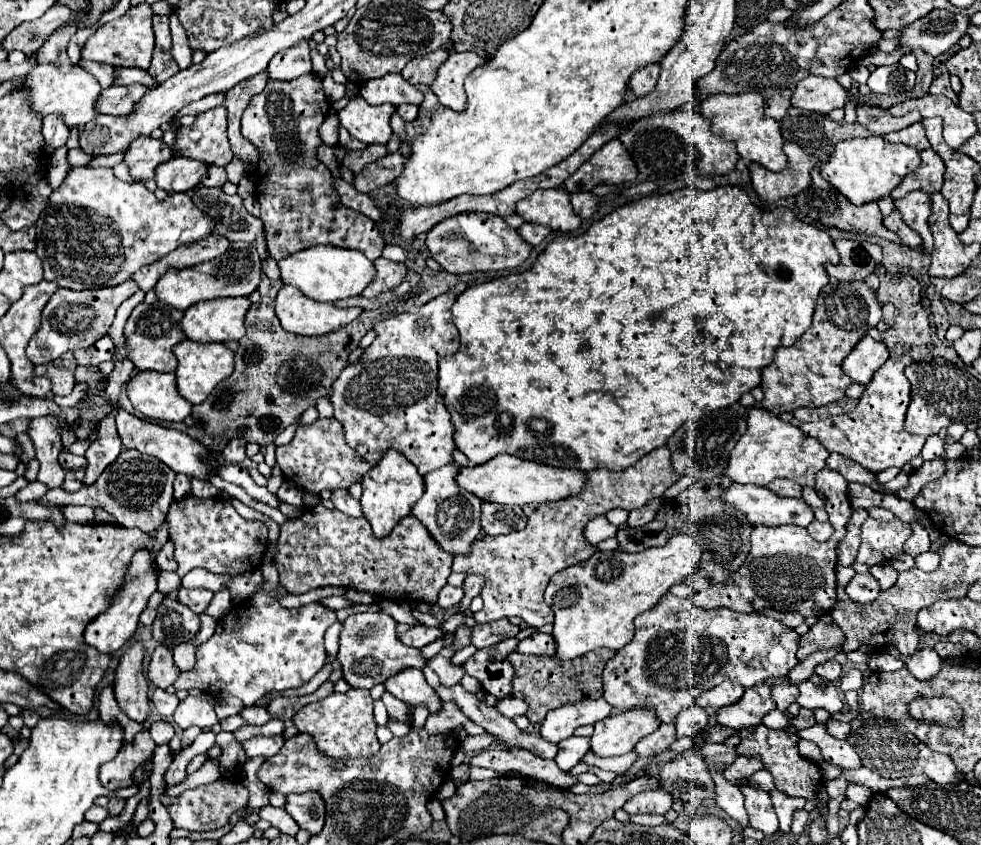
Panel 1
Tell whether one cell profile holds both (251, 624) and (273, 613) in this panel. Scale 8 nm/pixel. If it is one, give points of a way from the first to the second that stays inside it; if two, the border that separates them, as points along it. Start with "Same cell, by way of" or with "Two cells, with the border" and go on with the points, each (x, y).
Same cell, by way of (264, 625)

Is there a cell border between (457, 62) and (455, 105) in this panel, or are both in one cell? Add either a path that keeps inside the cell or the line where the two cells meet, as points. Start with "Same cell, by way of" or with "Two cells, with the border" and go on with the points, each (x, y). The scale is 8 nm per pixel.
Same cell, by way of (458, 83)

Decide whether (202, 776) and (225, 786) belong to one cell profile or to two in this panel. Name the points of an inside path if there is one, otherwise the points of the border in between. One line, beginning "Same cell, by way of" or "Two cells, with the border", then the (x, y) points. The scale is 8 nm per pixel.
Two cells, with the border (164, 792), (171, 797), (178, 797), (180, 793), (184, 793), (188, 789), (196, 789), (200, 785), (214, 783), (214, 781), (217, 781), (222, 776)

